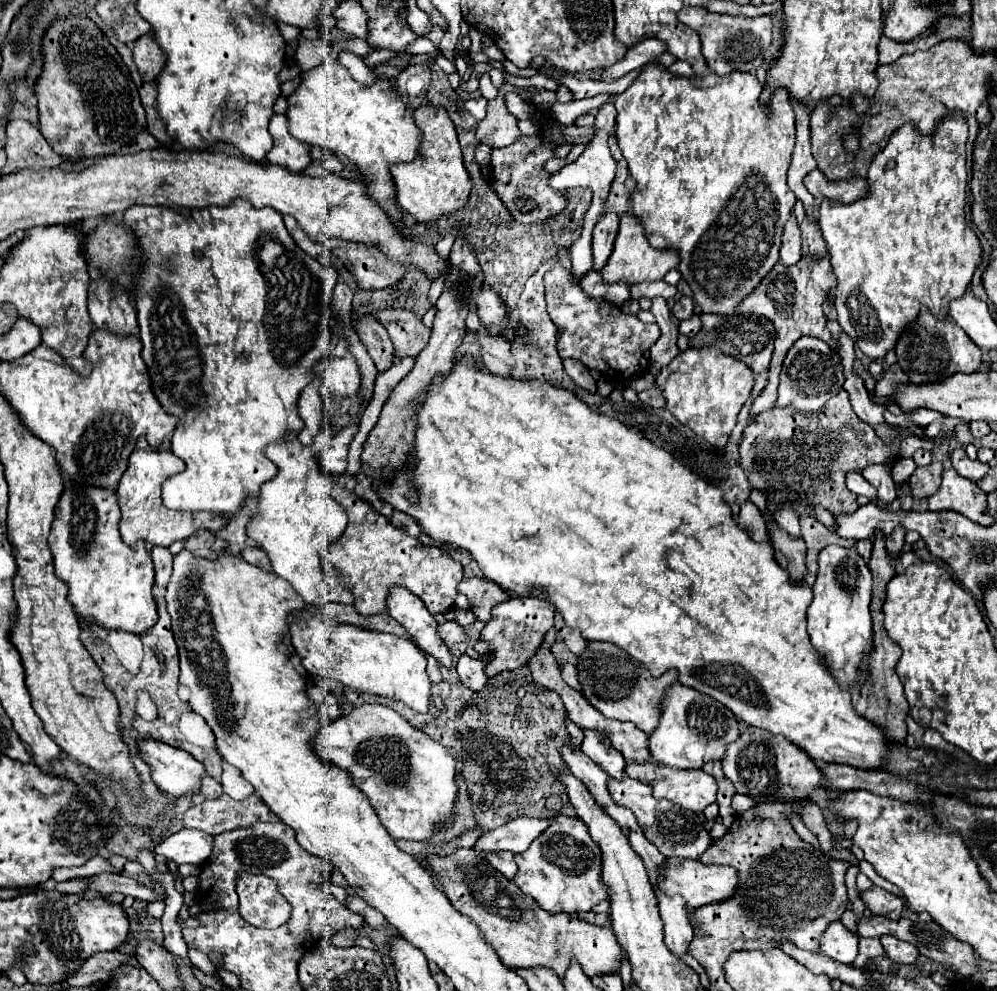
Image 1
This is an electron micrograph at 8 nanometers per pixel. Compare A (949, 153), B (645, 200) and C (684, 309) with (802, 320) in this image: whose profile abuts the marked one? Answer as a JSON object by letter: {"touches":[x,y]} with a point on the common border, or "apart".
{"A":{"touches":[834,274]},"B":{"touches":[756,286]},"C":"apart"}

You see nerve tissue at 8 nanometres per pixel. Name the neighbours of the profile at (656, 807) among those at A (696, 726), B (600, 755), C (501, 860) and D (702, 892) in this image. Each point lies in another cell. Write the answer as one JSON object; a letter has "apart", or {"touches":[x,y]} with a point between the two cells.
{"A":"apart","B":{"touches":[616,778]},"C":"apart","D":{"touches":[684,857]}}

